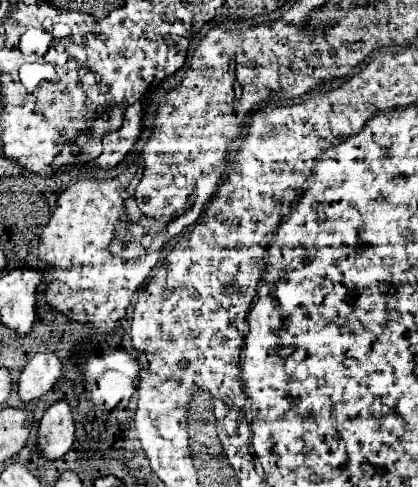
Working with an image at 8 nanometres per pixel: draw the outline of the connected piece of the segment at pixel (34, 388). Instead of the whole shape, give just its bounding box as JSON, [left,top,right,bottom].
[17,352,61,404]

